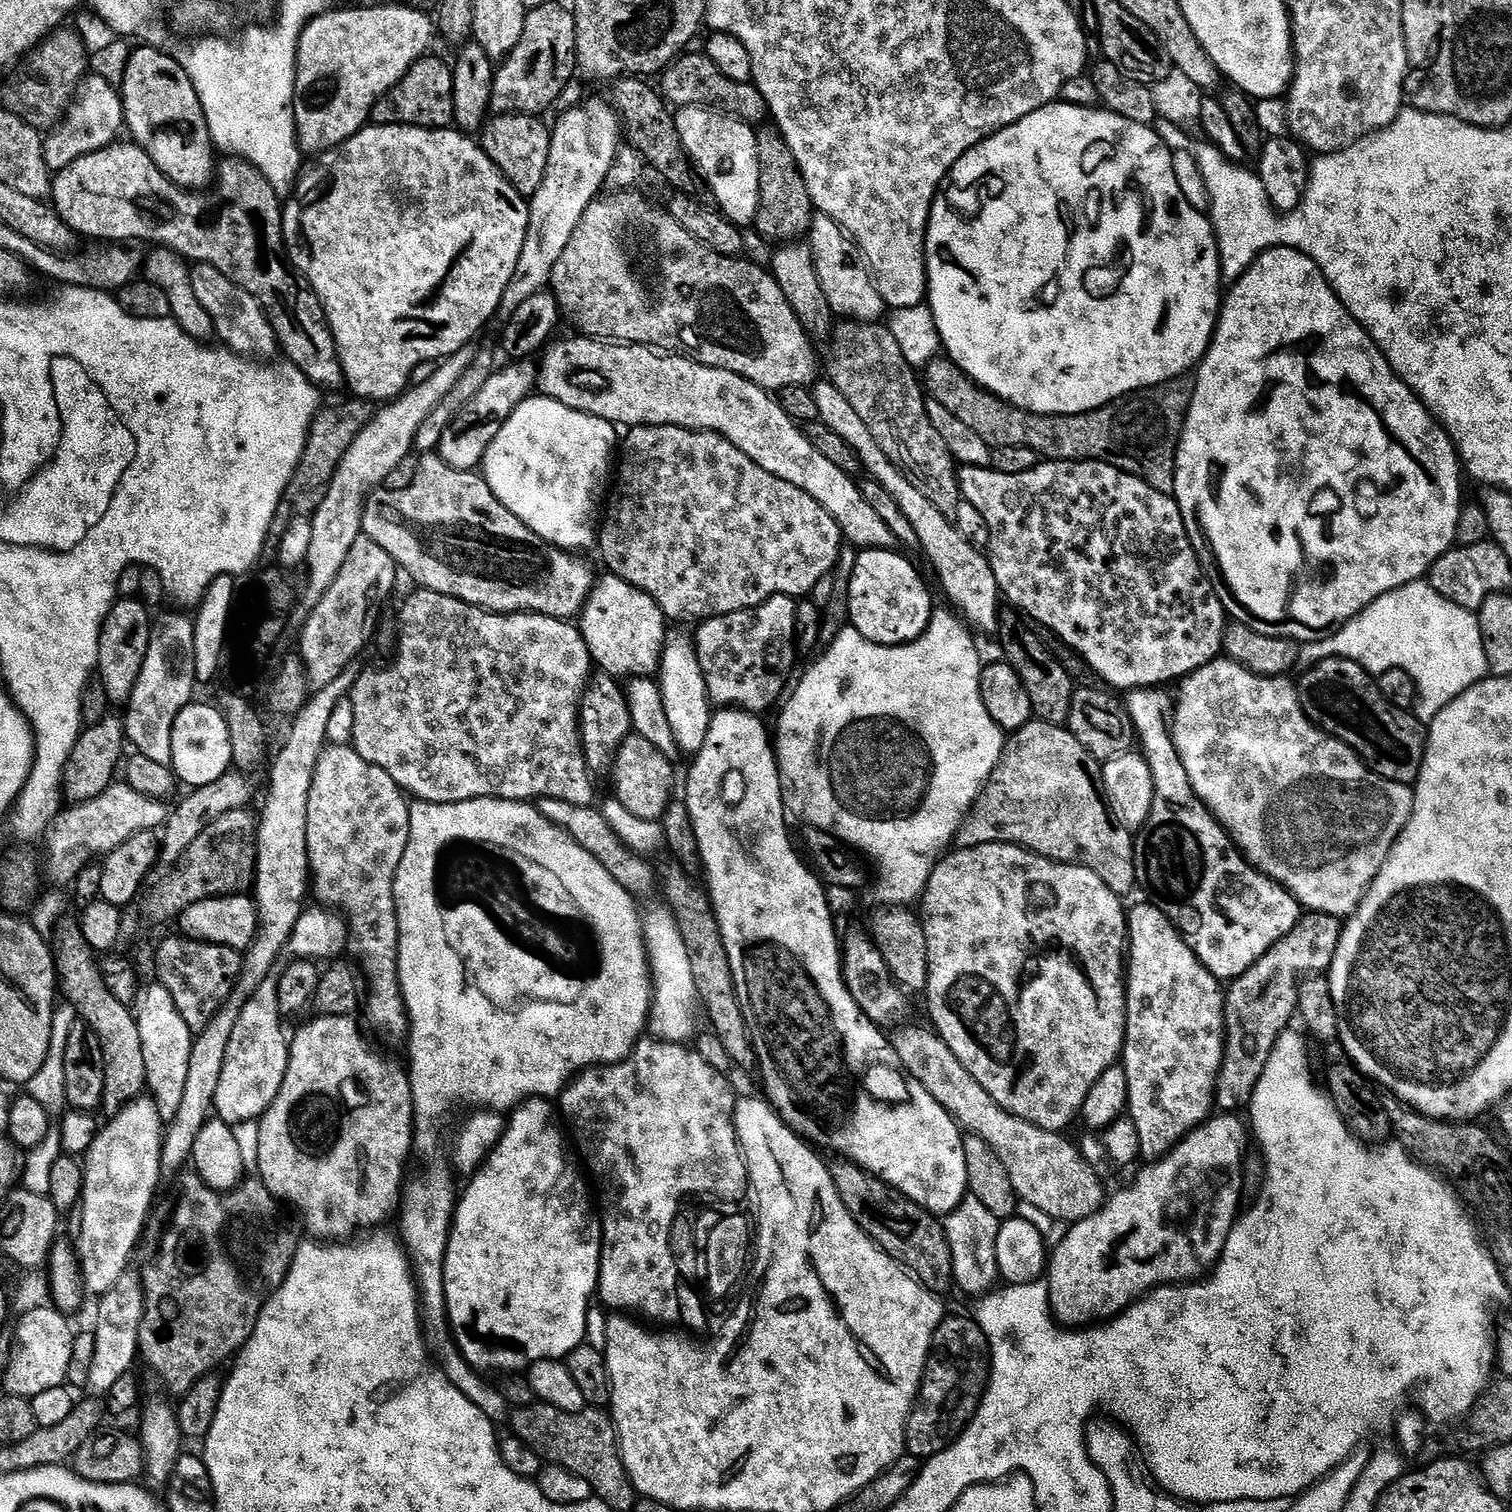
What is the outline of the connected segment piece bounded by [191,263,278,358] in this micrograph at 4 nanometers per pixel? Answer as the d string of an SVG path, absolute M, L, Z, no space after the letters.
M197 263L191 269L194 293L213 319L215 335L225 340L231 351L249 358L272 358L278 352L276 332L264 308L245 288L238 286L214 265Z

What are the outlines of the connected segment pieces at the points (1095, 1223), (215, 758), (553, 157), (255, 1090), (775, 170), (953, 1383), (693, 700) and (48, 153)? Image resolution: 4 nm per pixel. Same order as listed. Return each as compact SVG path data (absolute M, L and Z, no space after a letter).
M1236 1114L1213 1115L1204 1121L1199 1128L1189 1132L1179 1144L1174 1145L1161 1160L1145 1163L1144 1169L1133 1178L1132 1184L1120 1188L1116 1193L1109 1195L1104 1204L1093 1216L1084 1220L1077 1220L1072 1228L1060 1240L1060 1245L1050 1252L1050 1267L1046 1272L1048 1298L1052 1305L1055 1319L1064 1326L1088 1326L1093 1322L1107 1322L1120 1315L1125 1308L1135 1304L1141 1296L1149 1293L1154 1288L1171 1285L1173 1282L1192 1282L1203 1277L1220 1259L1222 1250L1226 1246L1226 1238L1232 1233L1232 1226L1238 1219L1240 1208L1240 1195L1244 1192L1244 1164L1240 1159L1244 1156L1244 1147L1250 1144L1250 1132L1239 1120Z
M198 700L187 704L174 720L171 738L173 773L178 776L181 774L183 782L190 785L190 788L213 784L233 765L233 744L229 724L217 705L214 707L202 704Z
M600 98L586 101L566 111L551 131L551 148L543 182L529 199L530 222L526 240L532 240L532 228L544 224L548 244L560 244L568 228L577 229L582 214L597 199L620 156L620 120Z
M270 973L248 1000L232 1032L222 1076L213 1100L214 1112L234 1126L240 1120L258 1120L273 1104L282 1088L290 1060L290 1036L280 1022L279 975Z
M774 122L763 123L757 129L758 160L760 162L760 213L756 216L755 227L768 240L792 242L809 231L812 226L814 209L810 190L802 178L802 170L794 158L780 128Z
M945 1315L934 1330L932 1353L924 1367L920 1392L912 1413L908 1415L906 1452L910 1456L931 1458L945 1452L968 1427L978 1410L980 1399L988 1388L990 1375L990 1349L988 1339L975 1319L964 1316Z
M684 636L667 637L658 669L658 683L664 700L662 716L668 719L668 728L677 746L689 754L700 752L712 725L714 705L708 698L708 683L700 659L696 657L696 645L689 637L688 640Z
M84 76L64 114L64 121L52 133L47 133L44 142L44 157L52 172L65 171L76 159L115 143L121 135L120 128L122 132L125 127L124 97L117 85L115 88L104 76Z

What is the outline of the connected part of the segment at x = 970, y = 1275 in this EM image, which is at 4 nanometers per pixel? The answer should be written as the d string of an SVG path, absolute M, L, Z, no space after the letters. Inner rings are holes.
M965 1196L945 1221L945 1232L951 1248L953 1283L966 1294L985 1295L995 1280L999 1279L996 1262L997 1238L1001 1221L979 1197Z

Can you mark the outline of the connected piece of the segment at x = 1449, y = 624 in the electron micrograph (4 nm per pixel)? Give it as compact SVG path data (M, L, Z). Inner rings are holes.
M1426 580L1404 584L1379 596L1370 606L1335 632L1337 633L1326 639L1322 645L1314 644L1304 648L1302 646L1298 654L1299 659L1310 664L1323 659L1324 656L1346 657L1348 660L1359 662L1375 676L1381 676L1394 668L1409 671L1417 690L1414 712L1425 724L1431 722L1454 698L1485 679L1490 670L1479 617L1473 611L1466 610L1439 594Z

